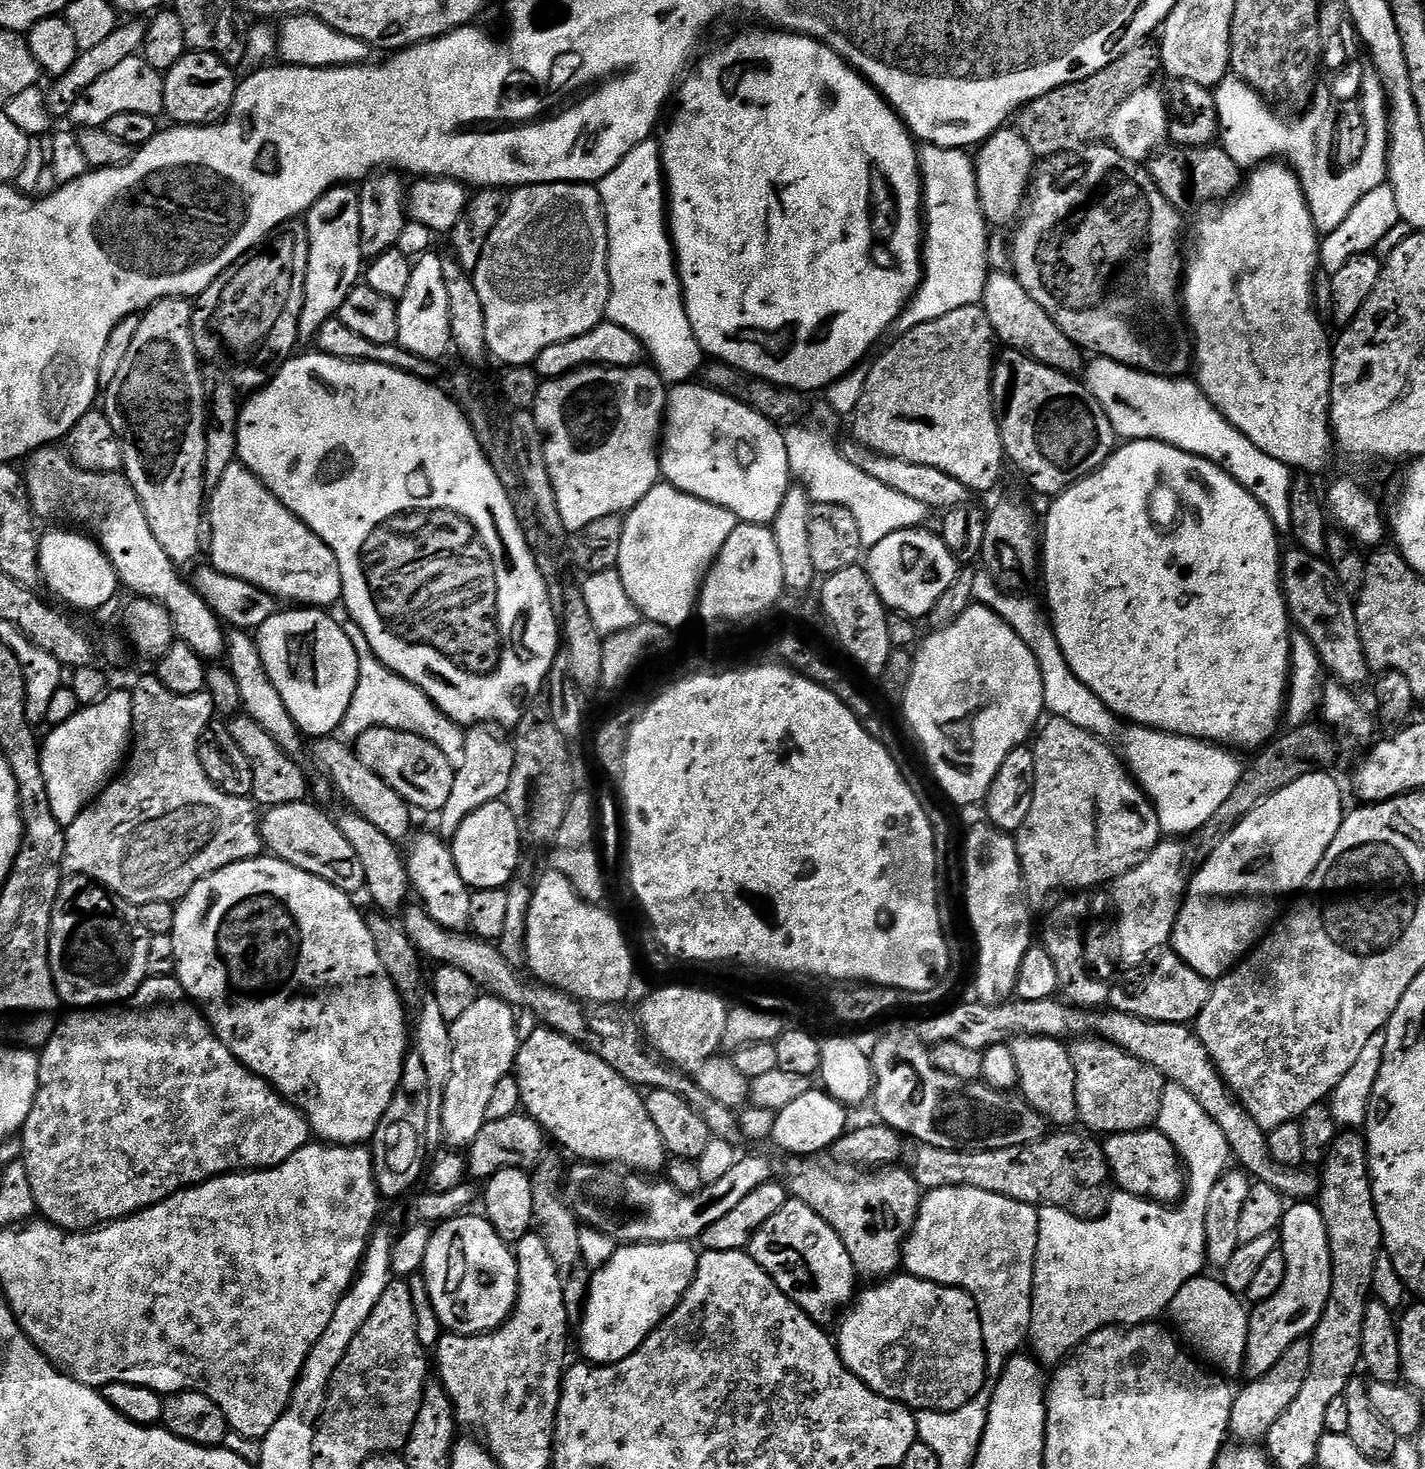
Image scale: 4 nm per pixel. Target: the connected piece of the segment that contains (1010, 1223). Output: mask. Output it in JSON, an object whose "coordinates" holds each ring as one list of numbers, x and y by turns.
{"coordinates":[[958,1186,957,1188,934,1188,921,1199,920,1216,916,1220,916,1227,904,1245,903,1267,907,1275,917,1276,920,1280,929,1280,935,1284,945,1284,948,1288,961,1288,974,1298,978,1306,978,1314,982,1322,982,1338,984,1349,988,1355,991,1367,996,1370,1003,1369,1005,1363,1012,1359,1025,1347,1030,1330,1030,1318,1032,1317,1032,1291,1034,1290,1034,1270,1036,1269,1036,1255,1038,1254,1038,1234,1040,1233,1040,1214,1031,1204,1014,1202,1014,1198,1006,1198,1002,1194,990,1194,990,1190,978,1190,970,1186]]}

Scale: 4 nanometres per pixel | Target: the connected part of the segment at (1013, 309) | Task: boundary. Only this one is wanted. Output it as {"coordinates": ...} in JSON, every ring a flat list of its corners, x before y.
{"coordinates":[[993,271,989,275,982,307,990,318,1001,345,1008,344,1004,346,1030,356,1040,364,1057,368,1059,372,1080,374,1085,371,1085,353,1076,347,1074,341,1066,338,1066,334,1062,334,1054,318,1050,318,1050,314,1046,314,1046,310,1042,310,1042,306,1038,306,1038,302,1034,302,1030,294,1026,294,1026,290,1011,271]]}

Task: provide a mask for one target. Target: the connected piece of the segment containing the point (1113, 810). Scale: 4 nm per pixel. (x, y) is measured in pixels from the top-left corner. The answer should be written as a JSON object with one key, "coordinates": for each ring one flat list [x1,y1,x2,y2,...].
{"coordinates":[[1055,718,1049,719,1049,721,1048,725,1045,723,1039,729,1038,735,1035,737,1035,740,1037,739,1036,744,1034,743,1032,748,1034,762,1036,763,1034,802,1030,806,1030,814,1026,814,1026,822,1022,822,1022,826,1014,834,1018,858,1020,859,1022,874,1024,875,1024,886,1029,901,1032,902,1044,900,1047,896,1052,896,1055,892,1062,891,1063,888,1096,888,1099,884,1106,883,1105,885,1107,885,1109,882,1115,882,1119,876,1126,874,1131,868,1137,868,1158,847,1162,839,1156,809,1152,807,1151,800,1144,795,1143,788,1136,783,1128,769,1124,767,1124,761,1107,744,1101,742,1098,737,1091,736,1086,730,1074,726,1074,722,1066,722,1065,720,1057,720]]}

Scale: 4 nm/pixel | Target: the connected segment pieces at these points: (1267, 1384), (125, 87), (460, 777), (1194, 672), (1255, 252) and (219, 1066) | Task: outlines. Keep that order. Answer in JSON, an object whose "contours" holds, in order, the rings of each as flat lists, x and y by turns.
{"contours":[[[1301,1342,1294,1345,1259,1382,1245,1383,1245,1388,1241,1392,1239,1389,1232,1401,1232,1413,1228,1423,1231,1439,1244,1446,1256,1446,1267,1441,1270,1426,1274,1426,1274,1422,1278,1422,1278,1418,1282,1418,1282,1414,1290,1410,1290,1402,1294,1402,1294,1398,1298,1398,1298,1393,1302,1391,1310,1374,1311,1361,1311,1343]],[[137,54,126,58,126,62,114,66,107,74,102,74,78,102,72,107,71,123,77,124,77,129,103,128,110,118,116,114,146,114,159,117,164,110,164,76,154,66,144,61,143,55]],[[486,726,471,727,466,733,465,765,458,768,454,786,451,787,450,798,447,799,439,814,437,833,446,840,454,838,466,817,476,812,481,806,496,799,503,799,509,790,510,774,513,773,515,747,508,741,498,738]],[[1133,440,1121,443,1116,451,1113,452,1111,458,1100,467,1100,471,1093,472,1085,480,1079,480,1072,487,1067,488,1062,495,1055,497,1049,504,1052,505,1048,508,1048,518,1045,522,1044,520,1042,522,1042,572,1044,568,1044,584,1048,587,1048,604,1046,603,1046,608,1050,613,1050,623,1056,630,1060,649,1077,678,1086,686,1090,686,1090,690,1094,690,1094,694,1098,694,1098,698,1102,698,1102,702,1106,702,1106,706,1111,712,1115,712,1117,716,1133,724,1138,724,1145,728,1156,728,1159,732,1170,732,1174,736,1188,736,1192,740,1219,742,1221,745,1235,746,1237,749,1263,749,1281,731,1281,729,1279,730,1280,720,1282,724,1282,717,1286,712,1286,697,1290,692,1293,642,1293,637,1291,635,1288,636,1290,611,1288,602,1284,598,1284,589,1282,587,1282,547,1280,548,1280,536,1276,533,1279,532,1278,525,1270,518,1268,511,1239,482,1234,478,1230,478,1230,474,1225,472,1219,464,1211,464,1209,460,1203,460,1194,454,1183,452,1174,446,1163,444,1157,440]],[[1265,162,1247,177,1242,191,1221,210,1217,216,1204,220,1196,228,1196,241,1192,244,1194,254,1186,260,1182,272,1182,312,1194,341,1194,379,1210,398,1210,402,1226,419,1246,438,1262,450,1262,454,1270,454,1270,458,1278,458,1278,462,1288,464,1292,460,1300,460,1303,456,1320,456,1317,460,1308,460,1304,468,1308,472,1316,472,1324,468,1328,456,1334,452,1334,437,1330,423,1332,410,1332,350,1330,336,1324,333,1326,327,1321,313,1318,311,1318,300,1312,297,1312,283,1316,280,1316,272,1320,268,1320,245,1316,231,1316,223,1312,221,1312,212,1308,209,1308,200,1304,196,1304,187,1300,185,1300,177,1291,167,1280,162]],[[175,975,151,977,145,980,144,985,136,992,136,1008,130,1009,129,1012,113,1011,116,1012,113,1016,96,1016,100,1014,92,1010,73,1011,68,1014,72,1016,66,1017,65,1020,63,1017,59,1021,56,1031,39,1053,40,1089,30,1110,30,1118,26,1118,22,1129,22,1171,30,1178,36,1212,44,1215,41,1217,55,1228,63,1228,65,1232,87,1232,106,1224,114,1224,117,1220,126,1220,137,1212,144,1212,147,1208,169,1200,193,1186,205,1184,208,1180,229,1174,278,1168,294,1154,308,1147,310,1129,307,1118,293,1104,288,1103,271,1084,267,1084,263,1078,254,1075,245,1064,240,1063,212,1031,212,1025,202,1015,201,1009,185,999,185,996,184,987]]]}

